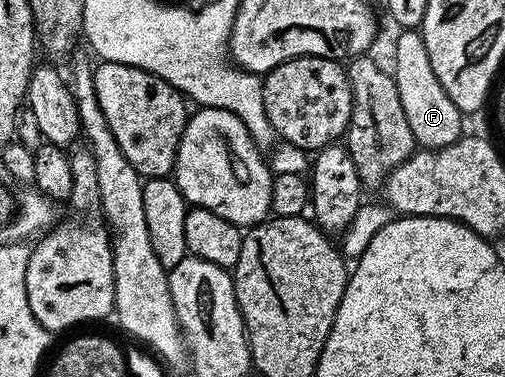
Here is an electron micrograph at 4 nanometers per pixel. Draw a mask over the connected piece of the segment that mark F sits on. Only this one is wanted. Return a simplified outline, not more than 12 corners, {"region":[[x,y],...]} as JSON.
{"region":[[423,34],[395,41],[393,76],[416,146],[463,136],[463,112],[445,95]]}

